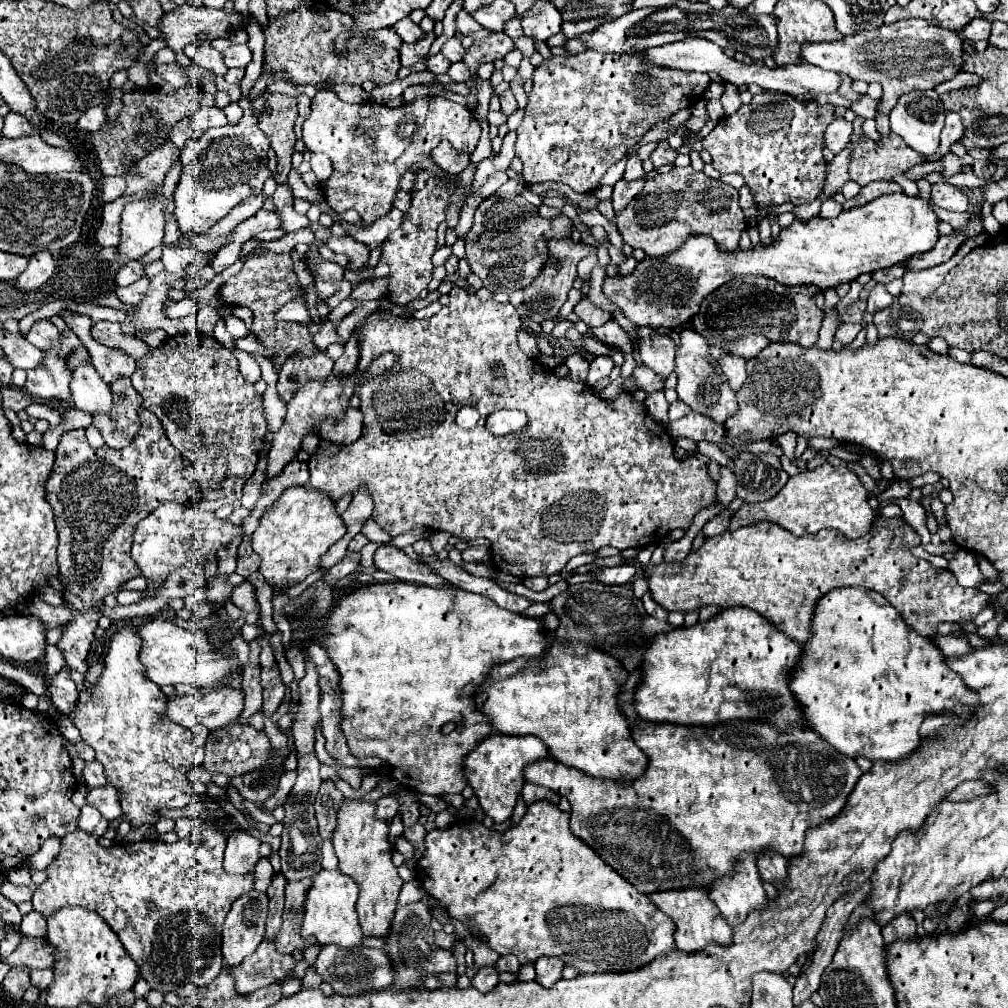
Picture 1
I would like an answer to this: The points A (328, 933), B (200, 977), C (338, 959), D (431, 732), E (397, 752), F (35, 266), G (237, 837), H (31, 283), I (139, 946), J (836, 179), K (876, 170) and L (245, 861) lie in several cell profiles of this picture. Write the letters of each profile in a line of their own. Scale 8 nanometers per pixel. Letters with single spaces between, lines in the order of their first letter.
A
B I
C
D E
F H
G L
J
K

